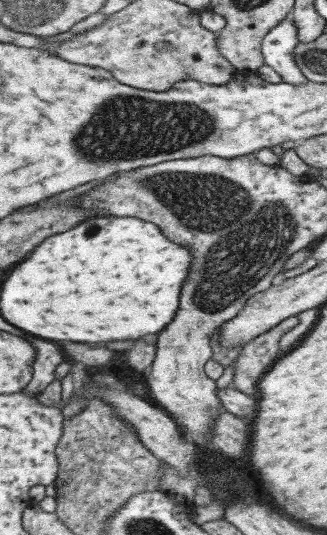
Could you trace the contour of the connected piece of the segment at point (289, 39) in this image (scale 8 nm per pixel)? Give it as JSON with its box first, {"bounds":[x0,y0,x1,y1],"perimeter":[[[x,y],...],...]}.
{"bounds":[260,16,306,85],"perimeter":[[[287,16],[268,30],[262,39],[260,48],[263,65],[272,68],[276,74],[280,75],[280,80],[300,85],[306,82],[306,78],[293,60],[296,43],[298,43],[296,28]]]}

